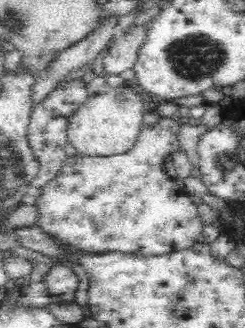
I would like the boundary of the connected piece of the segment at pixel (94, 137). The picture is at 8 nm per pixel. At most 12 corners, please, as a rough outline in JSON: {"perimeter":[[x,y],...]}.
{"perimeter":[[133,88],[102,90],[72,112],[78,154],[132,149],[154,110]]}

